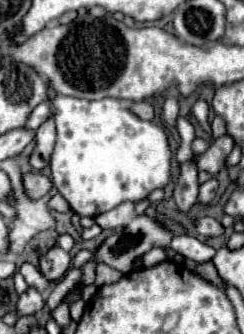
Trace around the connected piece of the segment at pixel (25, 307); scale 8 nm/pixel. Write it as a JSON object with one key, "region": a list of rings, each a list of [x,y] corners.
{"region":[[[28,288],[24,294],[18,296],[18,302],[16,302],[16,314],[18,316],[30,316],[38,310],[42,310],[44,306],[44,298],[40,292],[36,292],[34,288]]]}

